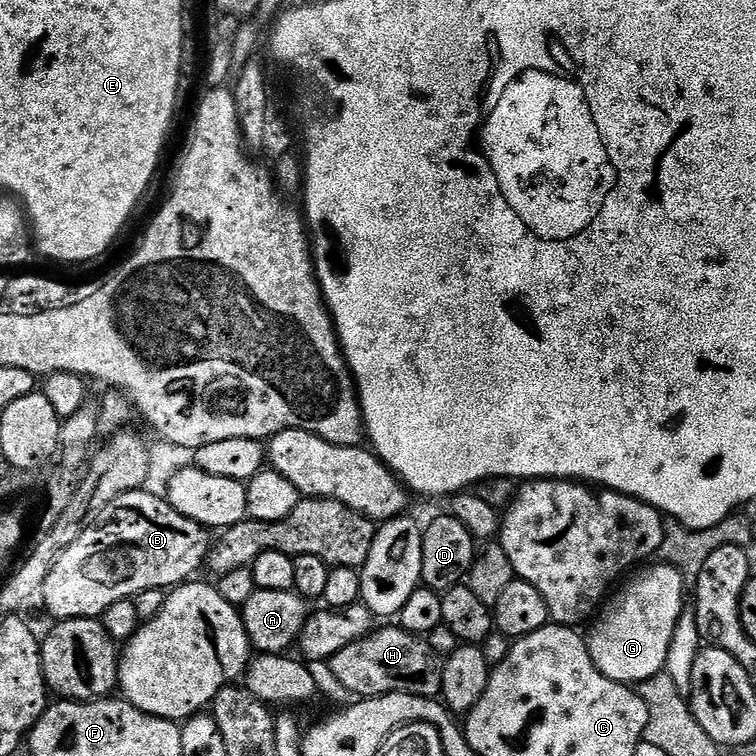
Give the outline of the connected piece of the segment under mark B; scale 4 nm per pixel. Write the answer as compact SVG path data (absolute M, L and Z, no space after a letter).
M148 491L127 492L110 502L92 527L84 531L82 538L78 538L74 546L62 550L58 562L54 562L54 570L50 570L50 578L46 578L42 593L43 611L54 621L98 618L106 606L114 602L135 598L142 590L171 590L191 581L195 577L192 575L205 567L210 551L209 533L190 518L178 514L163 495L155 496Z

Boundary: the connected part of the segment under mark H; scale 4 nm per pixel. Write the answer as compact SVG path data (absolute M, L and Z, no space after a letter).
M399 626L379 628L346 646L346 650L338 650L338 654L330 661L333 678L346 691L353 692L356 698L391 692L439 697L444 666L442 657L429 646L427 639L415 636L413 632Z

